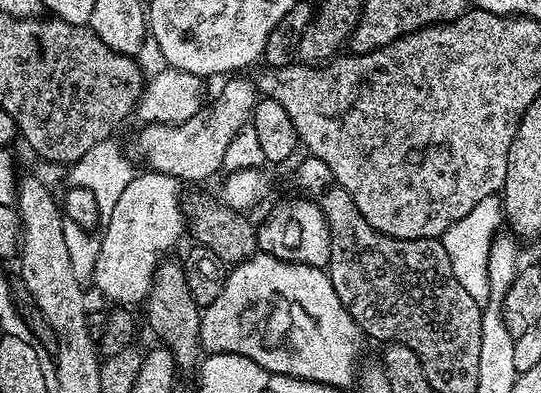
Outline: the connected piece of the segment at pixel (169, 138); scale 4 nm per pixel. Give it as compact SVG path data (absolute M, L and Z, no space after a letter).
M235 75L224 81L227 82L224 83L219 98L212 105L211 102L204 104L197 115L193 115L188 121L179 125L144 124L143 130L136 135L130 152L136 158L139 156L150 172L164 173L183 183L207 181L215 172L220 172L226 148L233 141L233 135L237 135L237 131L241 131L241 127L250 122L257 100L254 84L250 80L246 81L243 75Z

